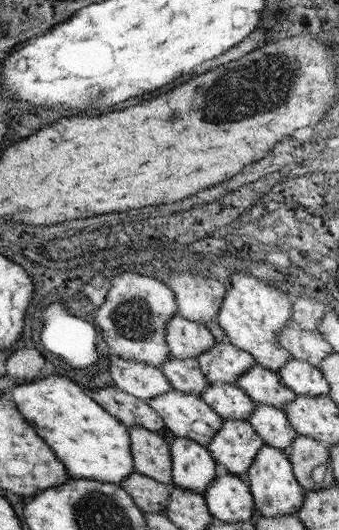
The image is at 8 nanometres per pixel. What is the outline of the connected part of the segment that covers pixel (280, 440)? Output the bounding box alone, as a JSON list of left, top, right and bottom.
[248,403,298,452]

